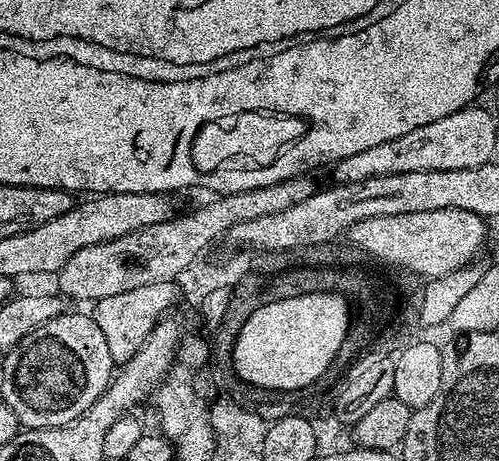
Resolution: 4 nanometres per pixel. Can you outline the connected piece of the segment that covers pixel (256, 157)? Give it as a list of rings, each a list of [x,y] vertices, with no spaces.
[[[239,108],[227,115],[209,117],[197,125],[195,135],[190,135],[191,163],[199,175],[218,172],[234,156],[245,154],[257,167],[273,164],[280,153],[298,138],[305,136],[305,118],[294,115],[290,109],[248,109]]]

